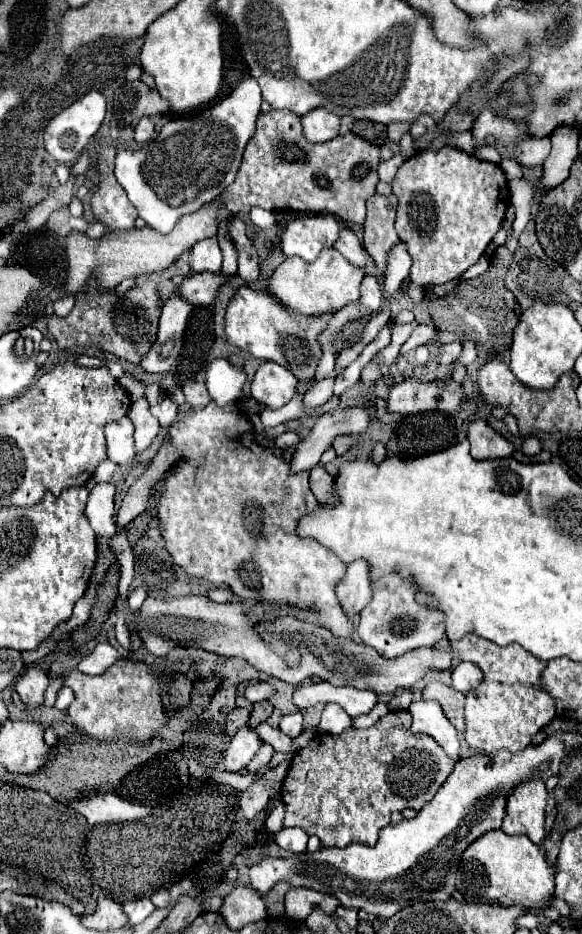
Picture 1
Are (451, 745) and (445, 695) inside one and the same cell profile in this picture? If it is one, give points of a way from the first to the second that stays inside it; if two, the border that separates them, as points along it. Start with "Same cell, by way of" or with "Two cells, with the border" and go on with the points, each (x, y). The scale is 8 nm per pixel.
Two cells, with the border (421, 697), (425, 700), (437, 701), (441, 705), (445, 716), (457, 729), (458, 735)

